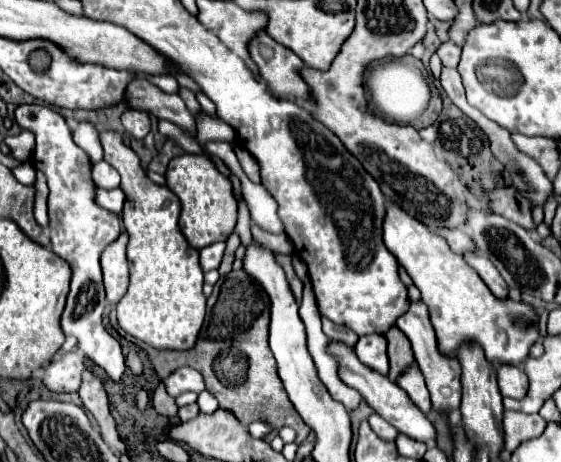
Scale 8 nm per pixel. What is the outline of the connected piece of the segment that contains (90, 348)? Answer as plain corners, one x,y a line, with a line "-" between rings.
18,105
16,123
20,129
34,133
36,147
32,165
46,175
48,183
48,217
52,251
66,259
72,269
68,303
62,315
62,329
78,339
80,349
102,367
112,381
120,381
126,365
120,343
106,333
102,325
102,313
106,305
100,253
120,235
120,217
96,203
96,183
92,181
92,163
88,155
72,141
72,133
60,113
48,105

